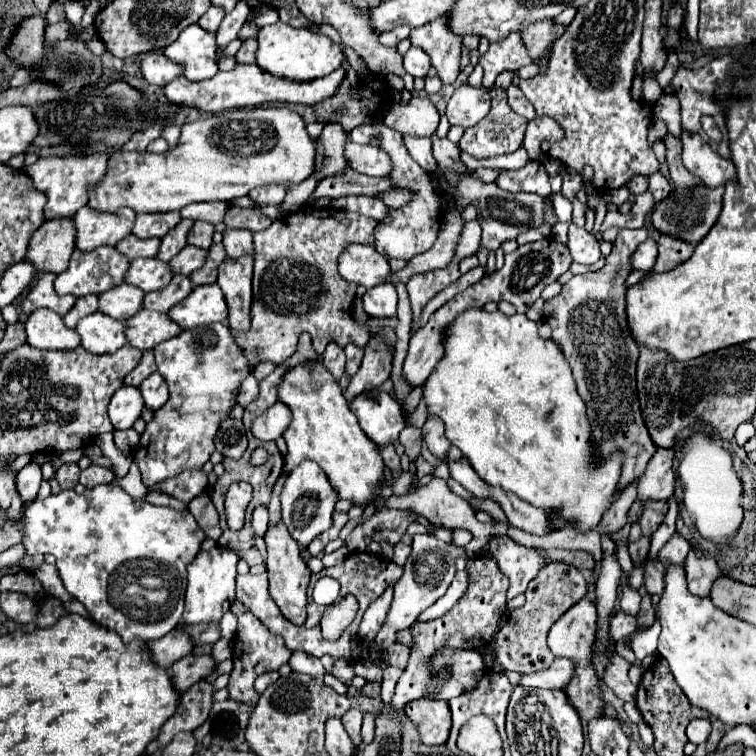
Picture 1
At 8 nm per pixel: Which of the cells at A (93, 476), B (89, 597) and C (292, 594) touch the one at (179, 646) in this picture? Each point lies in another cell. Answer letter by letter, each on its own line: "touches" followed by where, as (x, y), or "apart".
A: apart
B: touches (166, 634)
C: apart

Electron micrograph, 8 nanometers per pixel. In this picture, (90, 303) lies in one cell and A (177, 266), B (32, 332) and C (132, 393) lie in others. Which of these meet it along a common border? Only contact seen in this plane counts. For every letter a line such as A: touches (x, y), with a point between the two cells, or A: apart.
A: apart
B: touches (66, 325)
C: apart

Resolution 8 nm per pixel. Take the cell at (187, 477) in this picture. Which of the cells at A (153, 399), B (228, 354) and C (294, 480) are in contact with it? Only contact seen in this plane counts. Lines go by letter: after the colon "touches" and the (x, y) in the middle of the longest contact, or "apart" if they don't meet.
A: apart
B: touches (175, 475)
C: apart

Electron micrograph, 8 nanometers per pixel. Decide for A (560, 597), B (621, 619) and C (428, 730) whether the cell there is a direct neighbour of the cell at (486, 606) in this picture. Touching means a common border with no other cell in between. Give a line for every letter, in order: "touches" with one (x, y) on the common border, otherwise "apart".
A: touches (493, 634)
B: apart
C: touches (411, 701)

